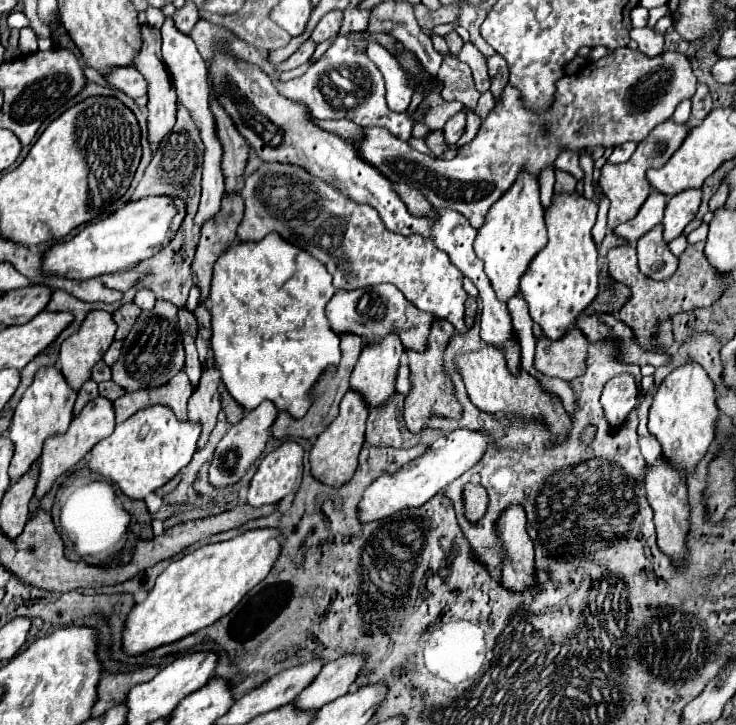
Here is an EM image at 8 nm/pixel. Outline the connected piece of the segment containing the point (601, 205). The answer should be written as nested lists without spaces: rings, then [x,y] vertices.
[[[600,194],[596,198],[598,198],[598,220],[592,229],[592,237],[596,240],[596,244],[600,245],[602,238],[608,232],[608,206],[610,206],[610,202],[604,194]]]

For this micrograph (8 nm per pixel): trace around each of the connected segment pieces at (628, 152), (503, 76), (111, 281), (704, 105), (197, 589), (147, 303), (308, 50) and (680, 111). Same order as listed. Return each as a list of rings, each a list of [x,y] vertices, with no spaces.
[[[624,142],[624,144],[620,144],[620,146],[616,146],[614,148],[614,152],[610,154],[610,158],[608,158],[608,162],[612,162],[612,164],[620,164],[620,162],[624,162],[624,160],[628,160],[632,154],[634,154],[634,150],[636,150],[636,142]]]
[[[494,54],[487,58],[487,67],[489,76],[492,78],[490,92],[494,94],[494,98],[498,98],[508,84],[508,64],[500,54]]]
[[[126,270],[126,272],[118,272],[118,274],[106,274],[102,276],[102,282],[108,286],[108,288],[114,288],[114,290],[120,290],[120,292],[126,292],[128,288],[132,288],[138,278],[142,278],[144,274],[138,272],[138,270]]]
[[[698,84],[698,90],[692,96],[692,118],[700,122],[710,110],[712,110],[712,96],[704,84]]]
[[[254,528],[232,540],[200,546],[174,560],[158,576],[148,598],[128,614],[122,638],[124,650],[128,654],[142,654],[210,626],[268,576],[276,558],[280,558],[280,528]]]
[[[140,288],[140,290],[136,292],[134,304],[140,306],[142,310],[152,310],[152,308],[154,308],[154,302],[156,302],[156,296],[152,294],[152,290],[148,290],[148,288]]]
[[[306,40],[286,62],[282,62],[280,66],[278,66],[278,72],[284,72],[284,70],[290,70],[290,68],[298,68],[300,64],[304,64],[304,62],[308,62],[310,58],[312,58],[312,54],[314,54],[314,50],[316,50],[316,42],[312,42],[312,40]]]
[[[690,99],[680,102],[678,108],[676,108],[676,112],[672,114],[674,122],[688,122],[688,118],[690,118]]]

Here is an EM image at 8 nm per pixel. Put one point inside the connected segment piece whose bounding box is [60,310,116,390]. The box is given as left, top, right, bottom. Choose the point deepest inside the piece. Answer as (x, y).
(80, 352)

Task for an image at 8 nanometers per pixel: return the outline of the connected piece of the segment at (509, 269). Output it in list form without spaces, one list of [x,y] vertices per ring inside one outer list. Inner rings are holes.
[[[522,170],[512,184],[512,188],[496,200],[484,220],[484,226],[478,230],[474,240],[476,256],[484,262],[484,272],[490,278],[496,296],[506,302],[518,290],[520,276],[526,272],[530,260],[544,248],[546,226],[544,226],[544,208],[540,204],[540,182],[534,174]]]

